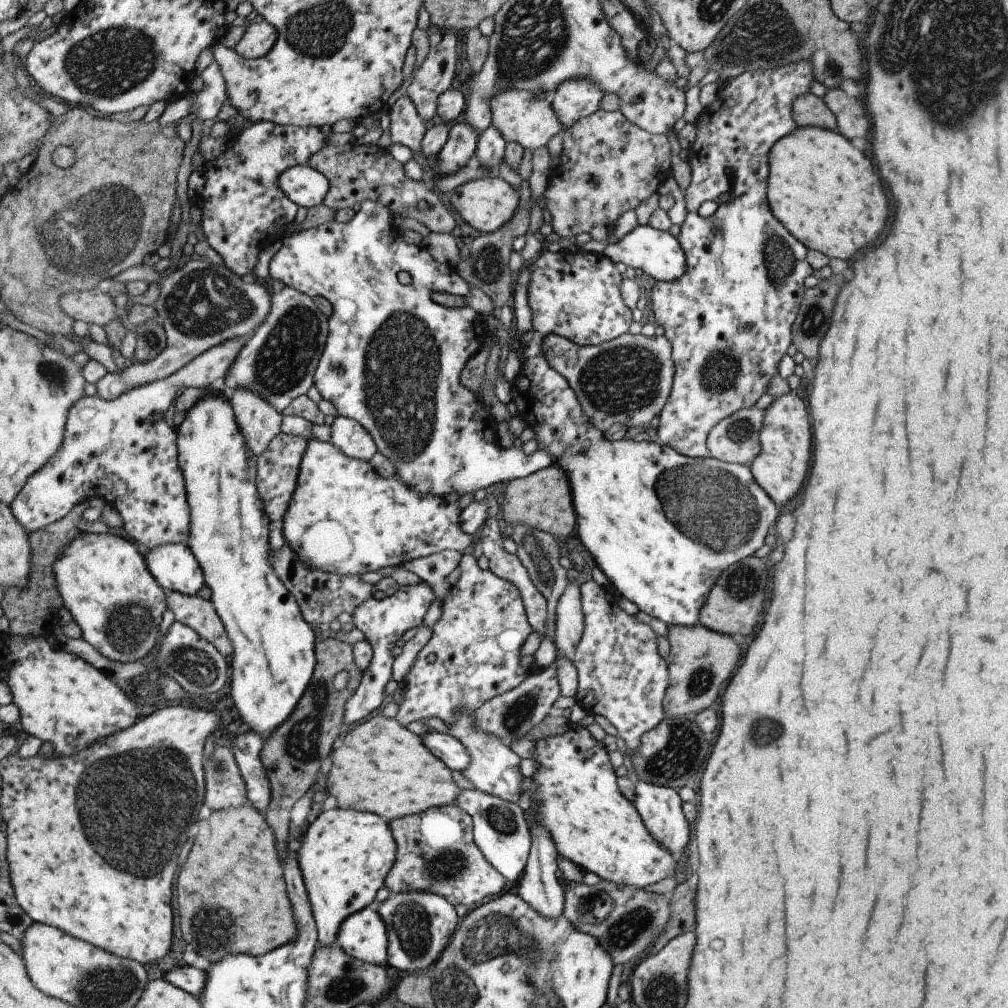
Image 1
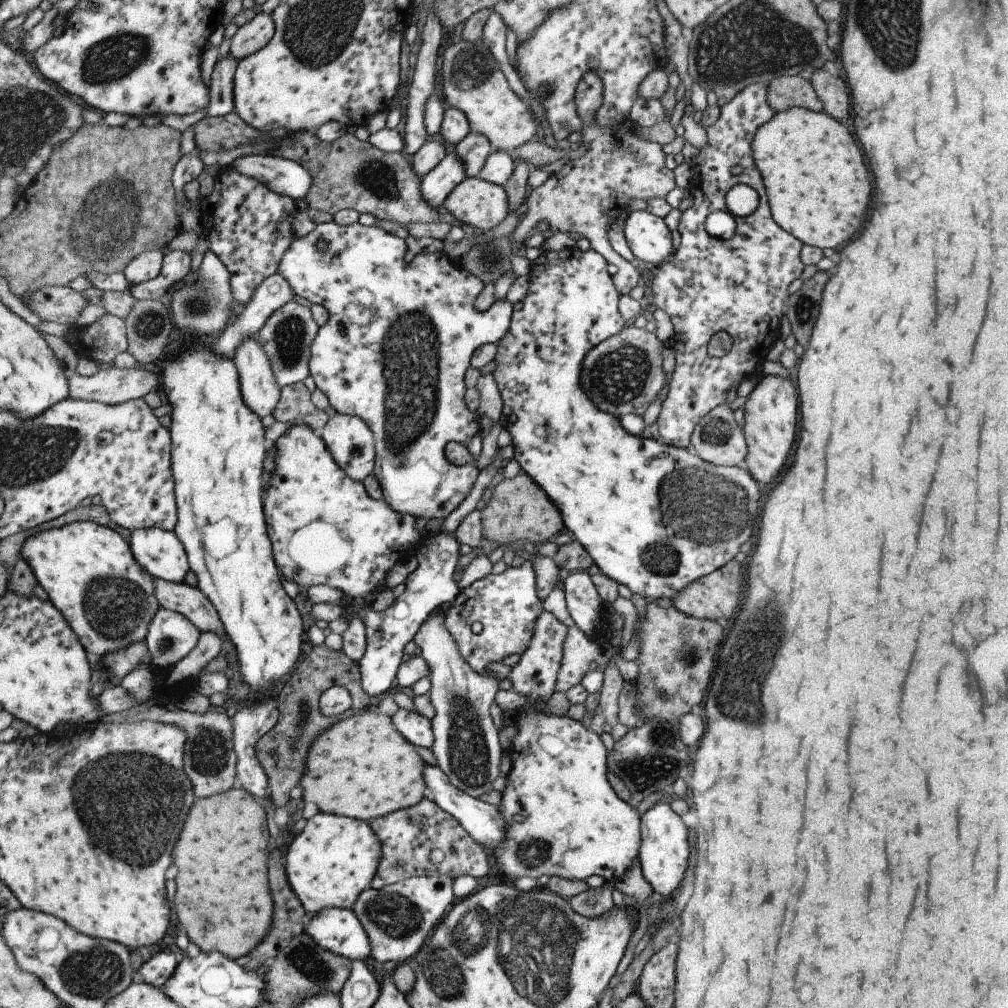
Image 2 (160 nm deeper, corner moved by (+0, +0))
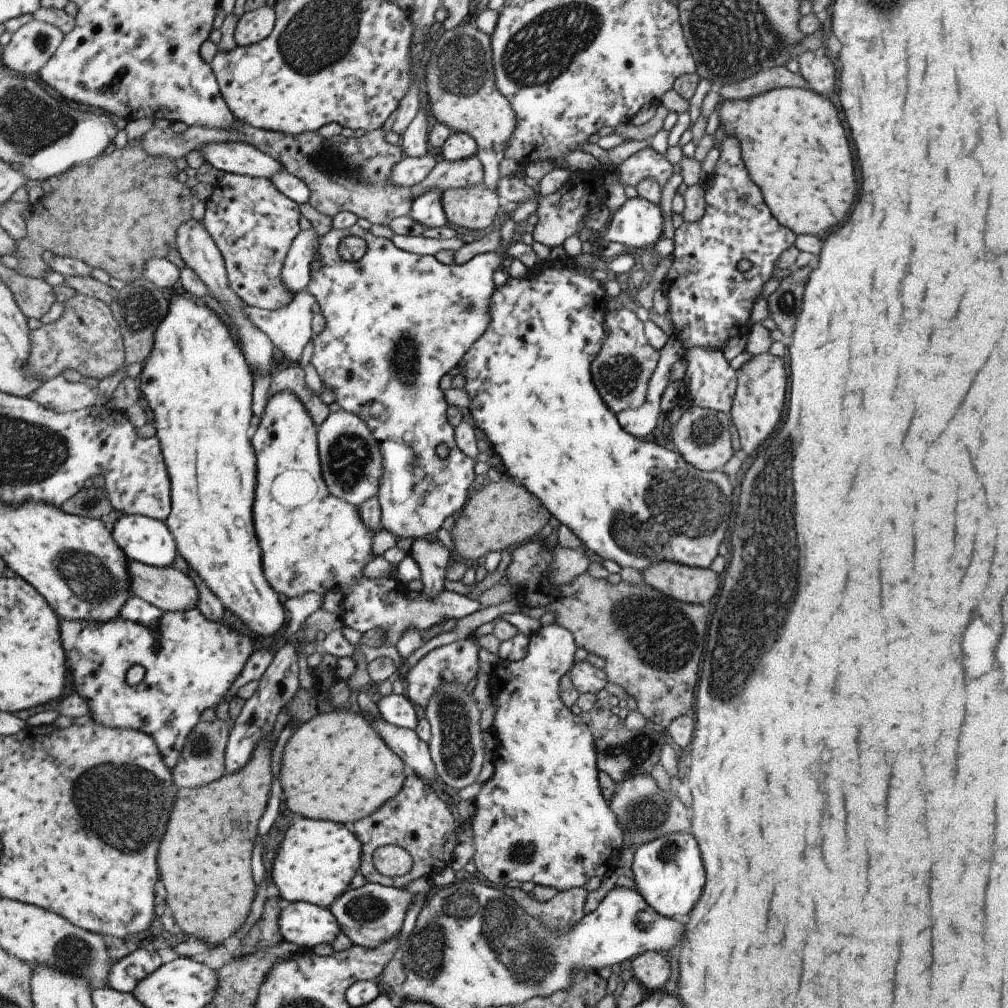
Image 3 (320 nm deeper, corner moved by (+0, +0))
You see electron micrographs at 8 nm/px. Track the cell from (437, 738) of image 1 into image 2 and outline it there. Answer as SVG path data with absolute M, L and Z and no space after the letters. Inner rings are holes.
M400 707L390 716L393 726L407 742L421 748L429 748L432 743L430 720L417 711Z

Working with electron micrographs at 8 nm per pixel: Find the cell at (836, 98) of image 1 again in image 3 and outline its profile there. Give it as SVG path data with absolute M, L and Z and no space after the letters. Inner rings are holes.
M801 51L797 58L797 74L803 77L807 86L823 97L831 96L829 92L835 86L835 72L827 55L814 56L810 51Z

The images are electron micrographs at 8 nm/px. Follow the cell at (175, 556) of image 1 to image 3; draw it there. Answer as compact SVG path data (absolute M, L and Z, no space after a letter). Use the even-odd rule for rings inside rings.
M140 514L119 515L110 530L125 559L152 567L170 567L177 554L166 524Z

